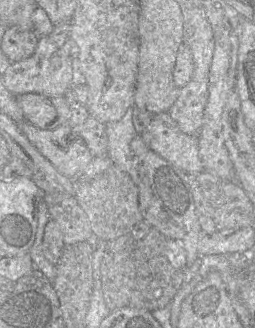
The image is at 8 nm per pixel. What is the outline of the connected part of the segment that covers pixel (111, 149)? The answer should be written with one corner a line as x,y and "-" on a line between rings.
130,107
124,117
116,122
107,123
107,155
112,163
130,175
138,185
138,161
131,151
131,141
136,136
133,127
133,115
136,107

